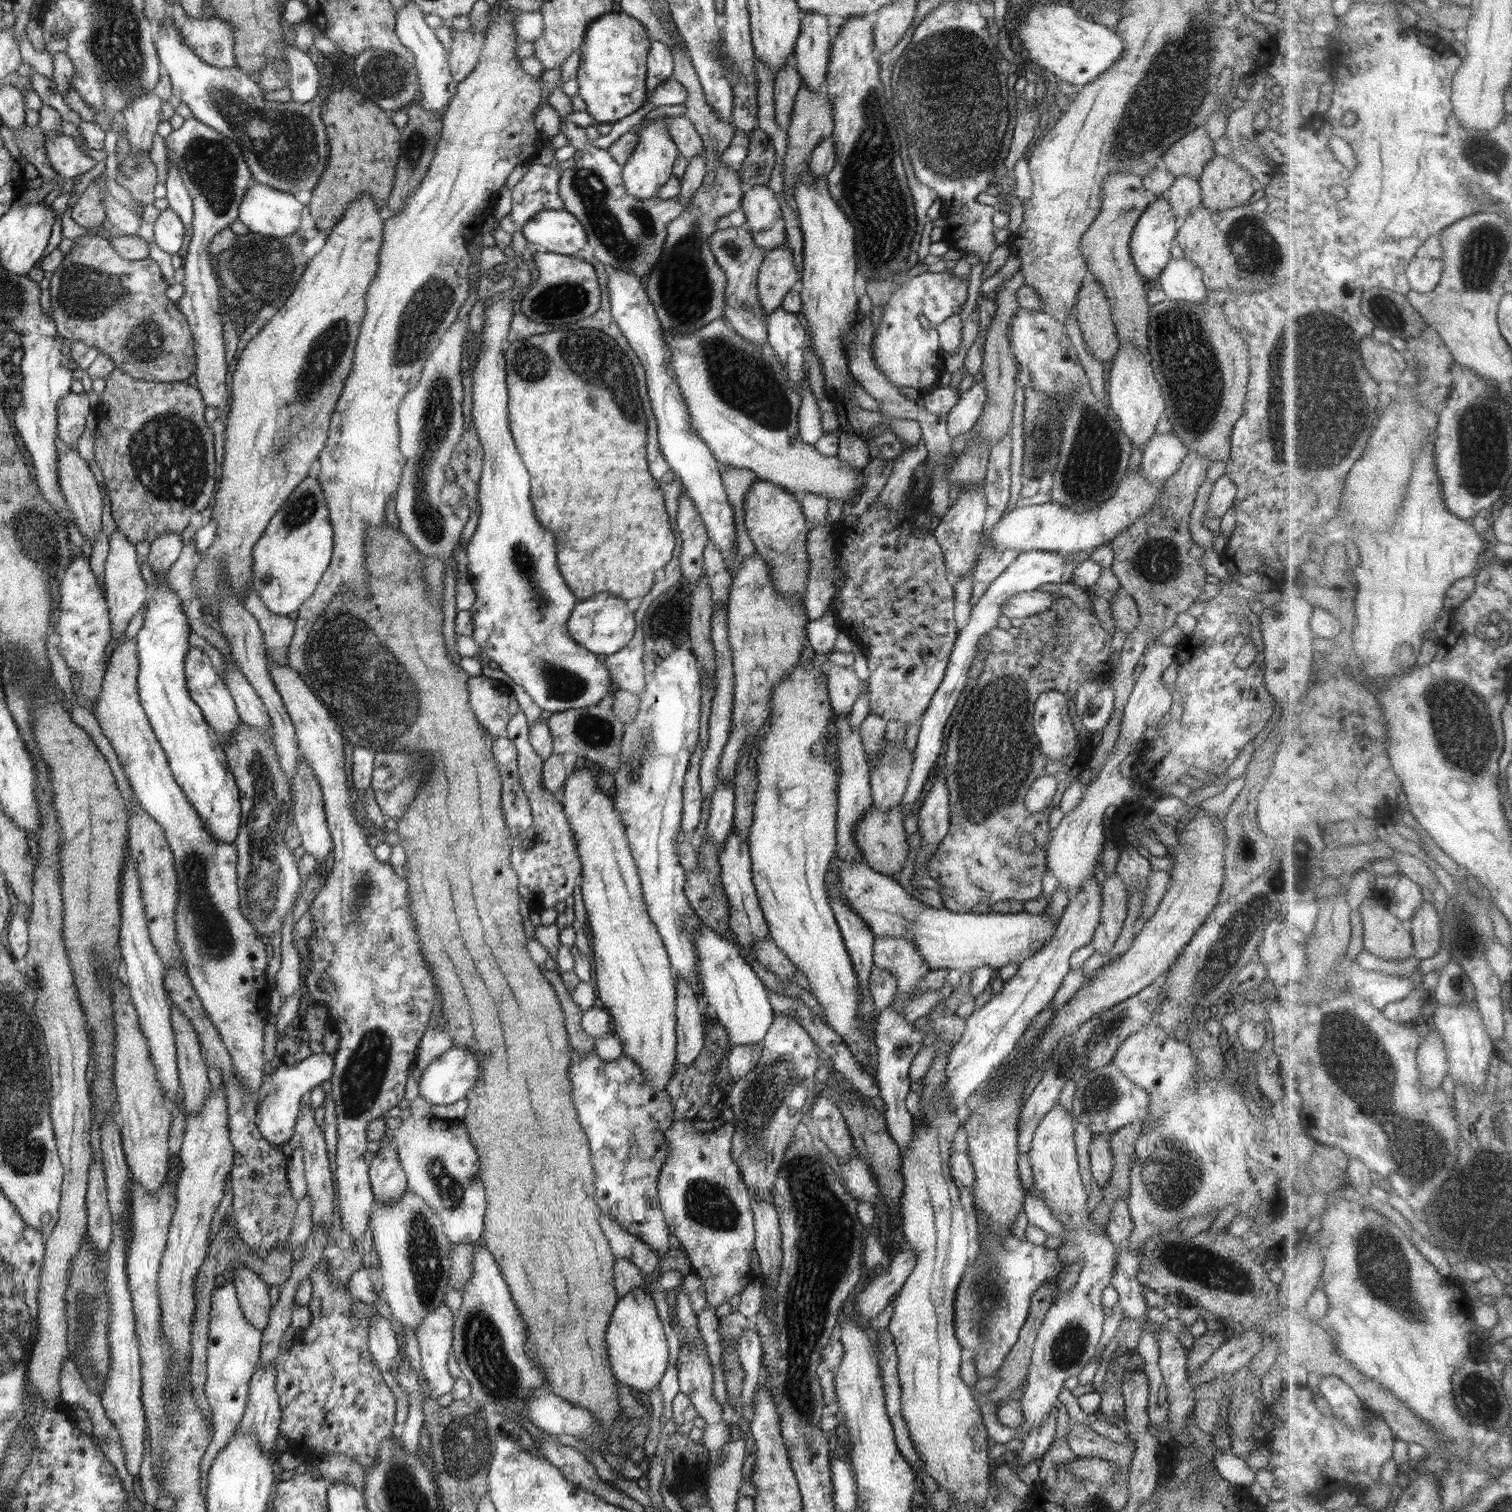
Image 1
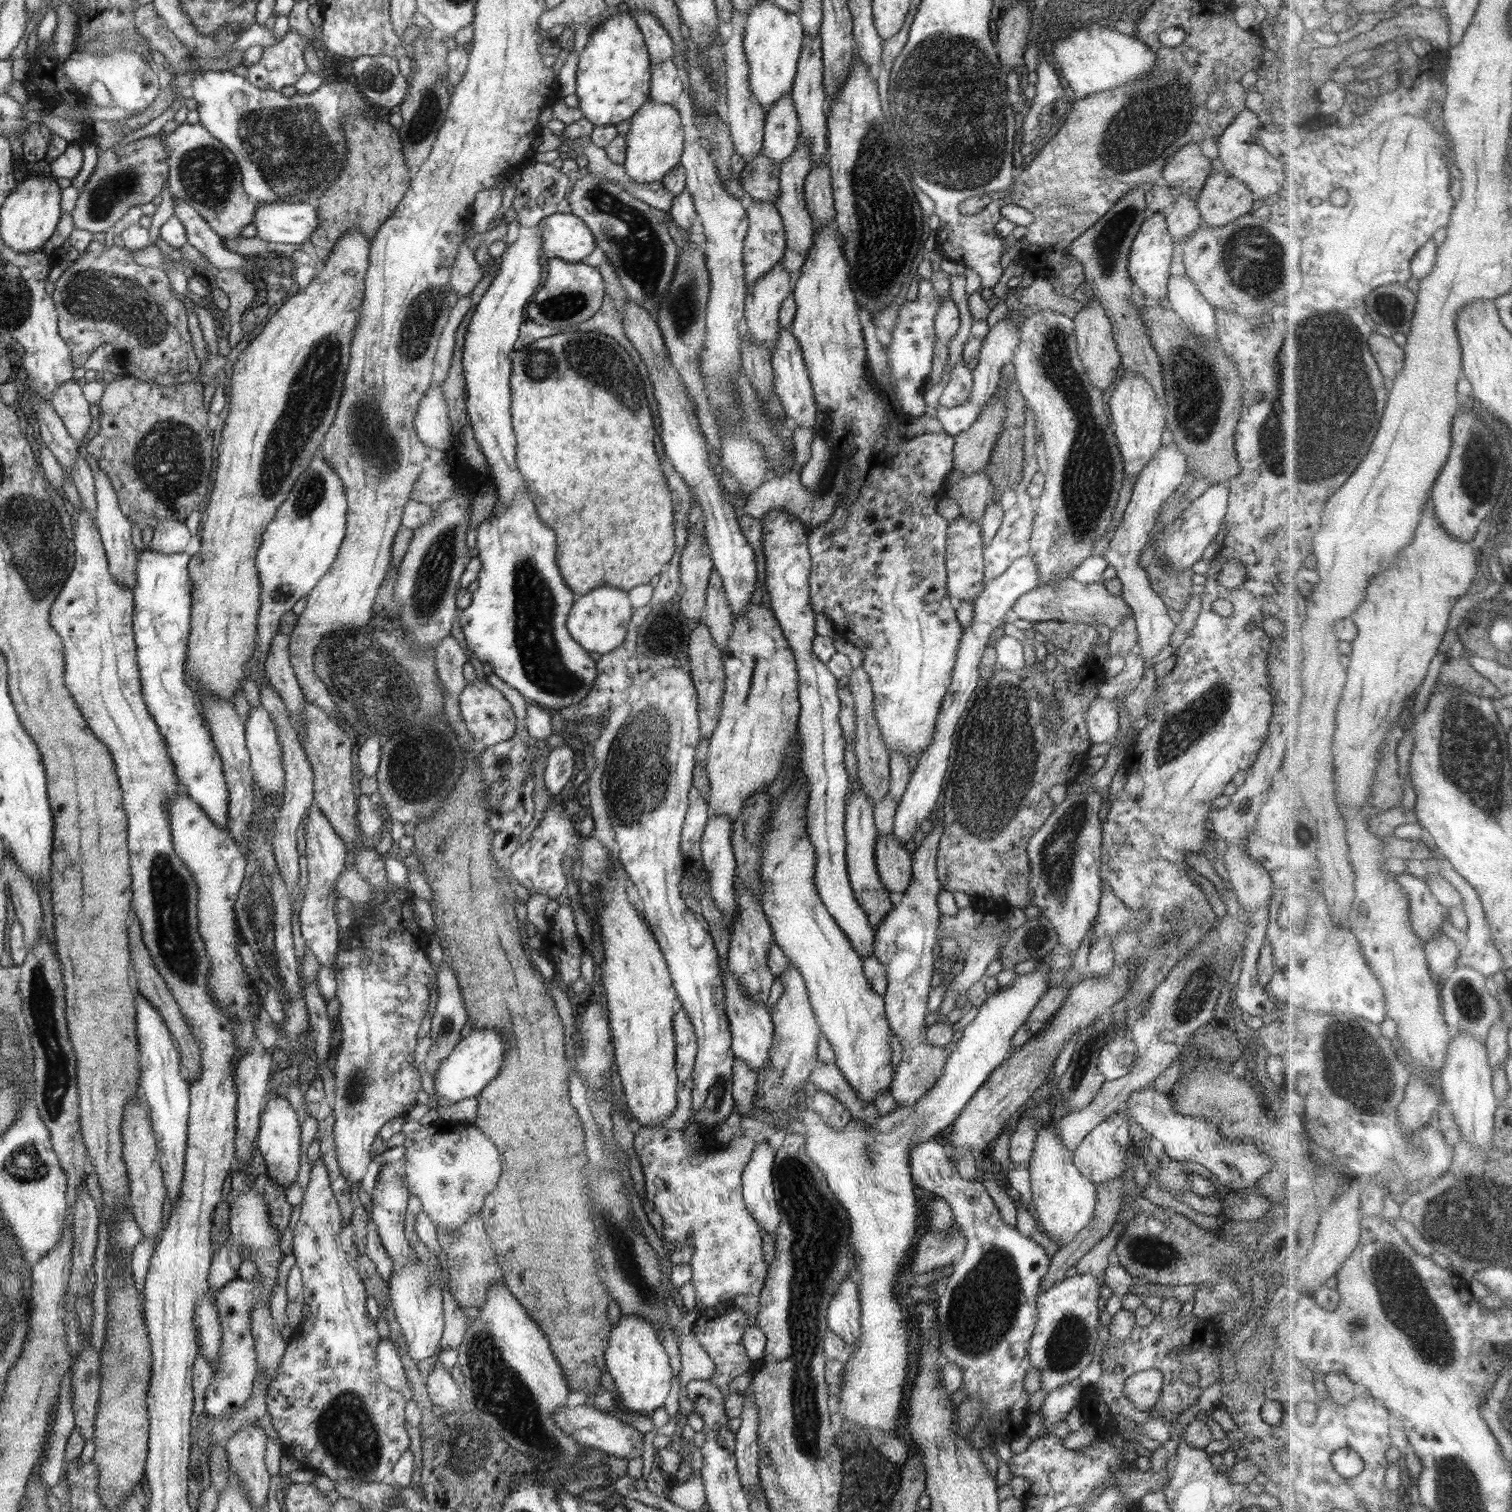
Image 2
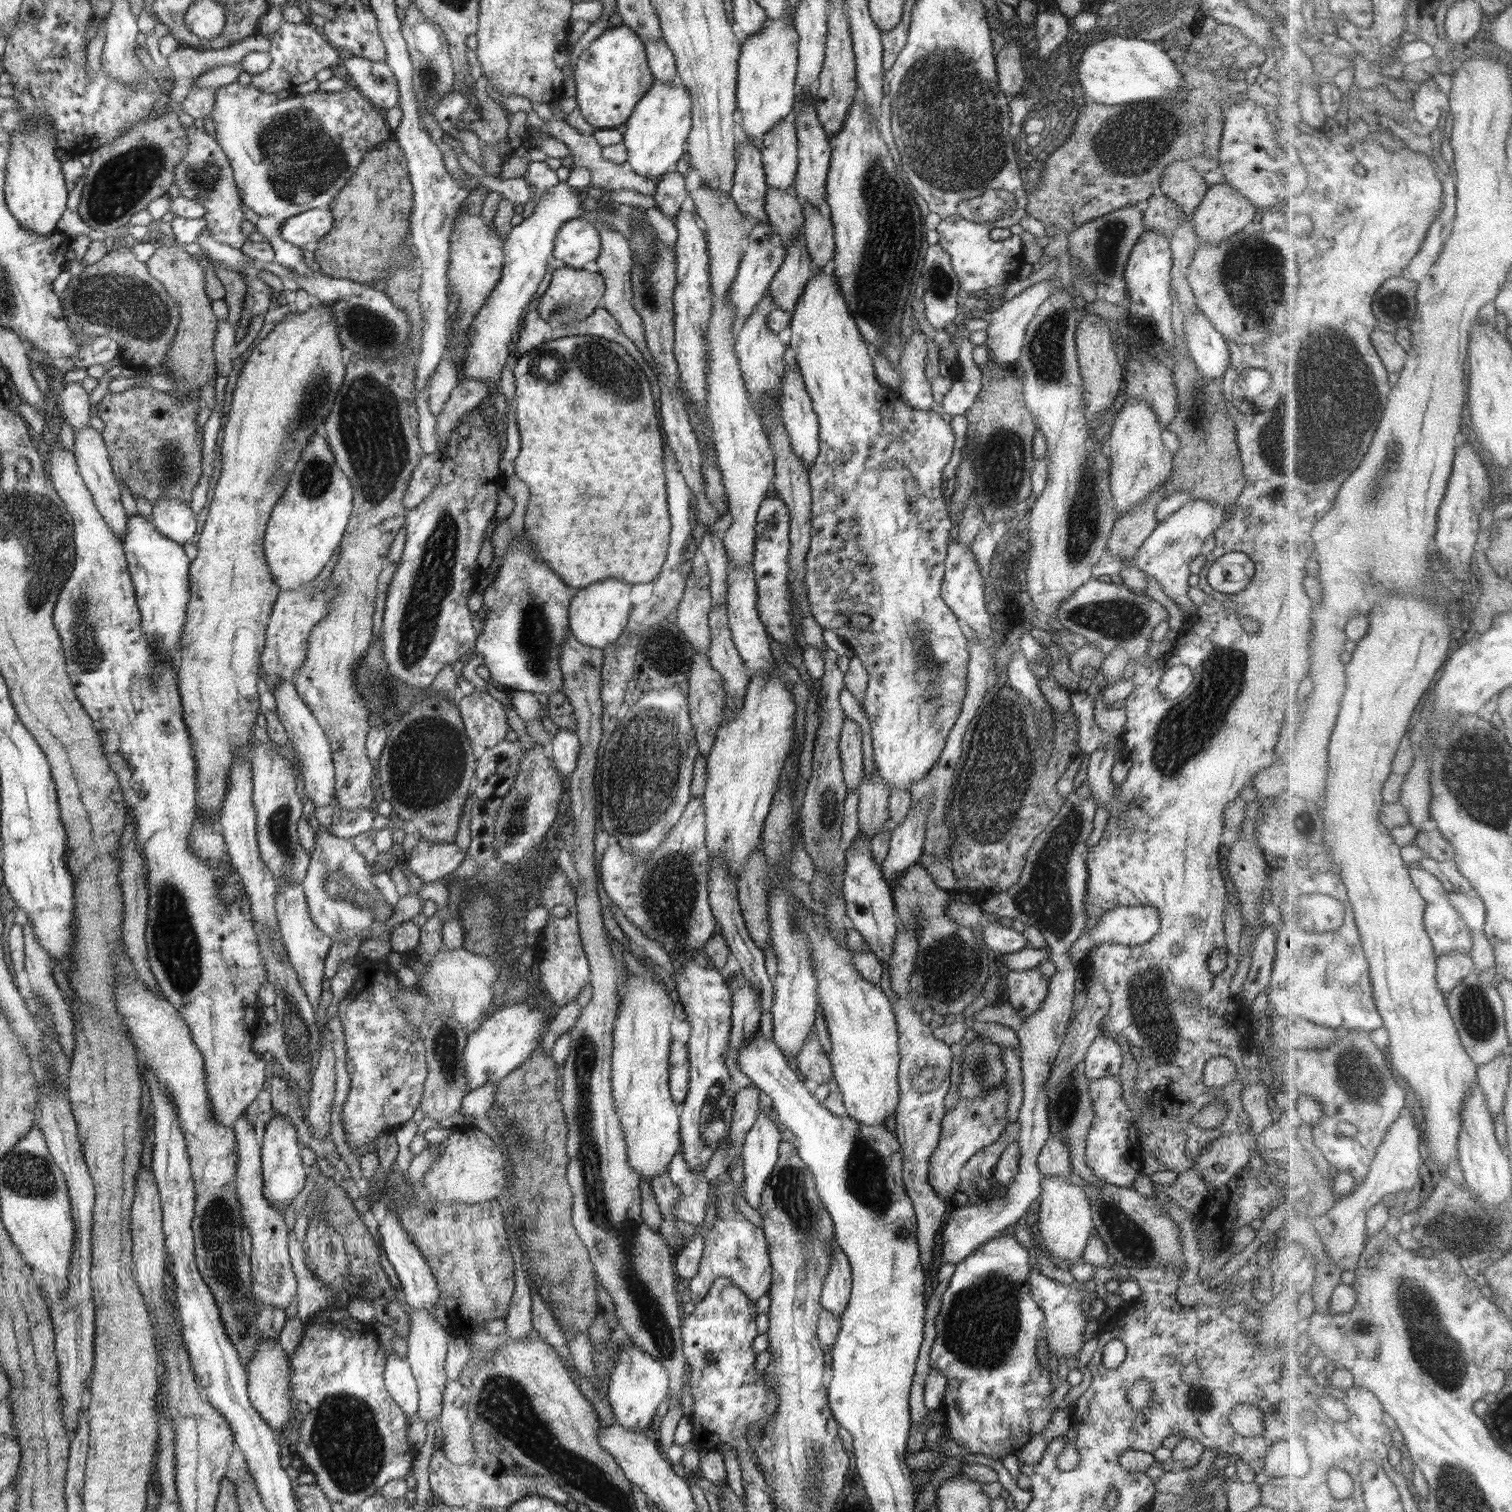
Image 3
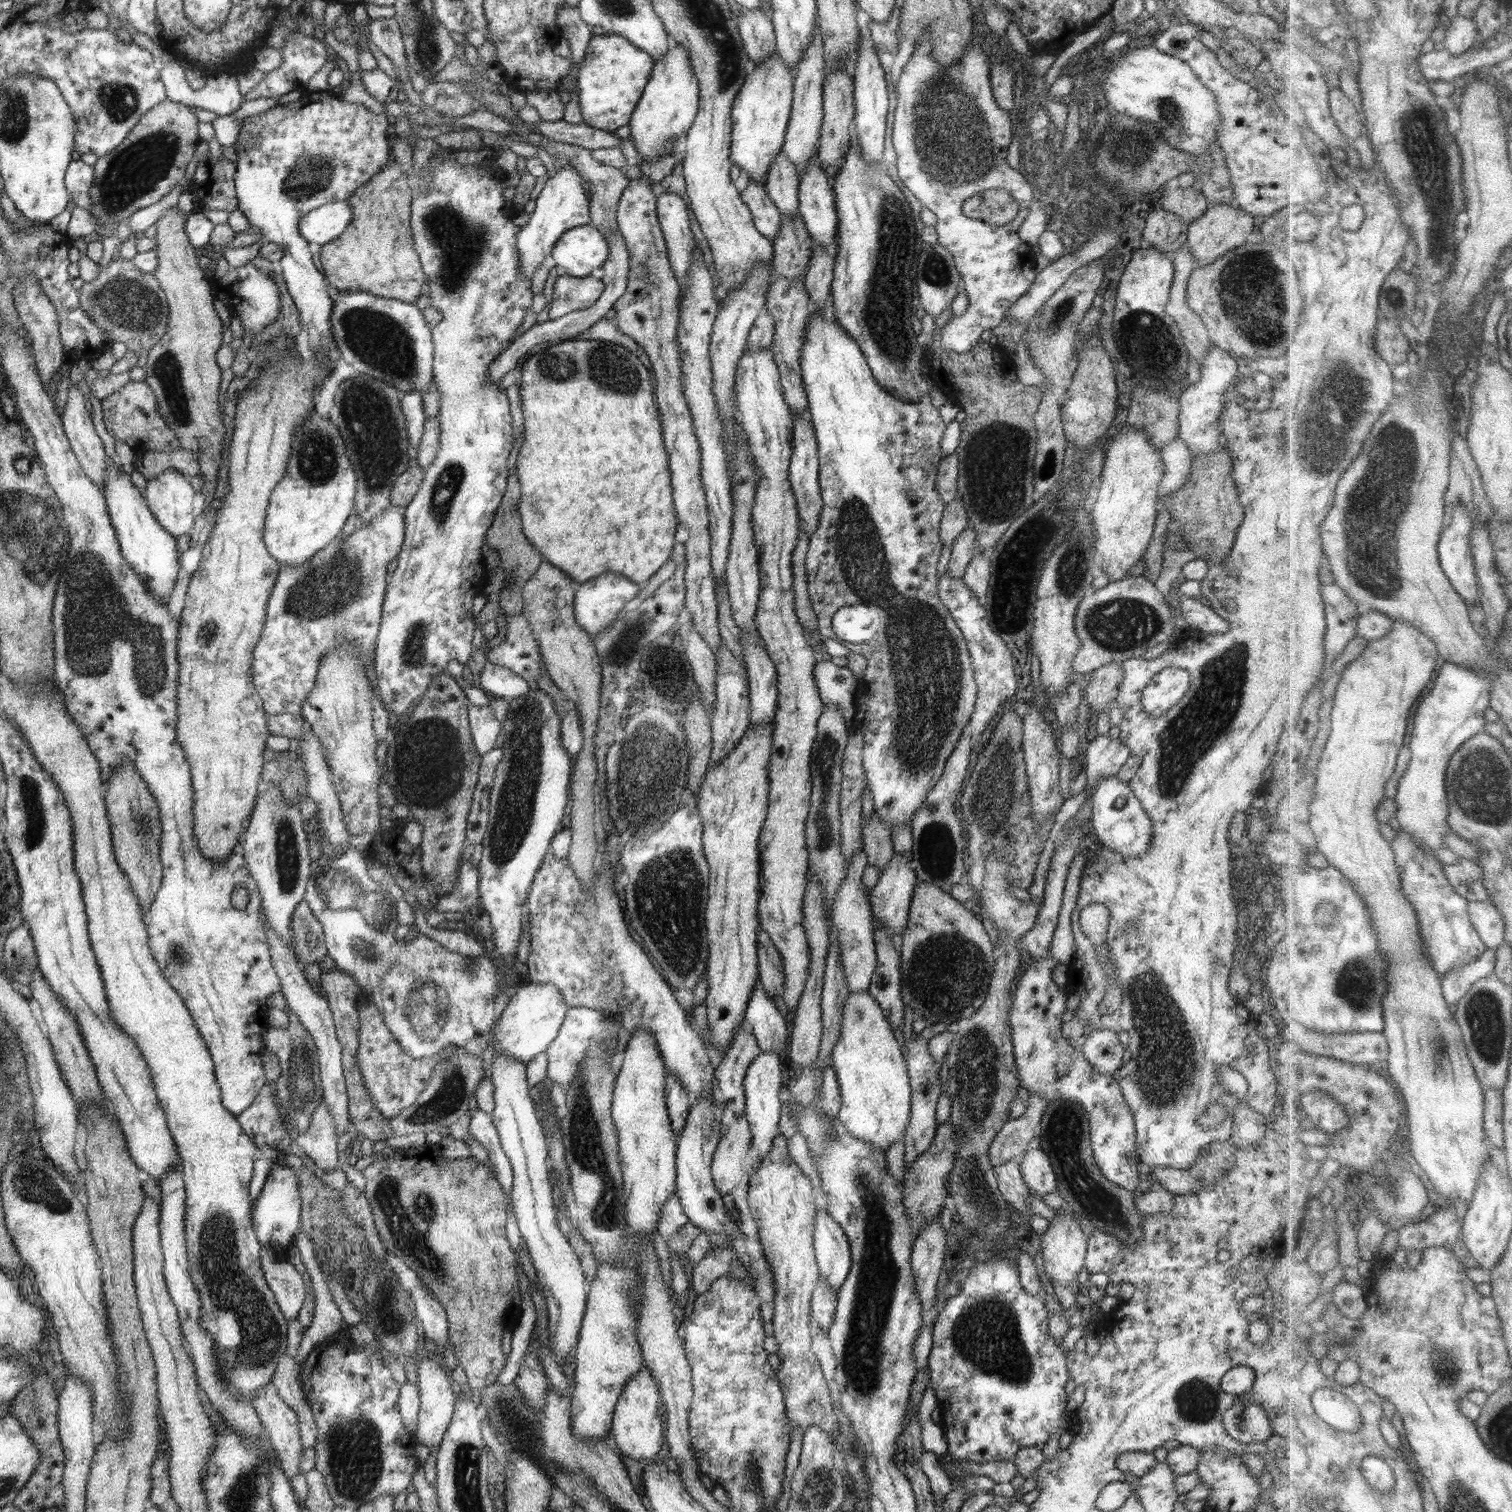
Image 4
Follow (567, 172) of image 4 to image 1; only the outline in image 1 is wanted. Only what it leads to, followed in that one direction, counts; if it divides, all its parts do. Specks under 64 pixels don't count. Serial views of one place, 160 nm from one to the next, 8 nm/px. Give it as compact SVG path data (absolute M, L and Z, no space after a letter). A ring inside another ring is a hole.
M519 262L517 269L514 271L514 276L516 278L515 285L520 286L520 289L513 289L512 293L508 296L504 296L502 300L498 300L491 307L486 308L485 315L486 320L484 321L484 329L482 331L482 340L479 343L482 343L478 353L478 361L476 366L472 370L472 422L475 424L480 442L482 443L484 449L484 464L482 467L482 474L479 480L479 496L478 501L480 501L480 518L478 519L478 526L472 538L466 546L466 554L468 560L468 575L470 583L474 587L476 598L472 608L470 608L470 614L473 619L474 624L474 634L473 638L478 642L480 650L486 653L491 660L498 663L499 669L502 672L505 672L516 684L524 687L524 690L533 698L534 702L543 710L545 714L559 713L562 711L567 711L570 709L580 709L586 708L588 706L594 706L601 704L602 700L605 700L609 696L611 691L611 684L613 680L610 678L609 670L606 668L604 661L599 660L597 654L586 650L586 648L579 646L570 636L567 629L567 622L571 615L571 610L574 610L574 606L578 602L577 596L574 596L574 593L566 586L558 566L556 566L556 542L554 542L554 536L552 532L546 532L536 516L534 516L534 510L532 510L532 504L530 504L530 474L526 472L526 466L524 462L520 460L518 456L518 450L516 450L516 445L513 439L513 436L510 432L510 423L509 423L509 412L508 412L508 401L509 394L507 391L507 382L506 382L506 361L503 355L502 340L506 339L508 336L508 330L510 328L510 323L512 320L512 311L513 311L513 302L514 296L518 294L524 287L530 282L530 273L528 273L527 268Z

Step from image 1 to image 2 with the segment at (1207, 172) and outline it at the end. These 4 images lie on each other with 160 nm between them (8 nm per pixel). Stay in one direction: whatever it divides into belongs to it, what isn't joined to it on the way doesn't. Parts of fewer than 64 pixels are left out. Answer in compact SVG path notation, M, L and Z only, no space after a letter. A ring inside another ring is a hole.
M1216 171L1210 173L1197 198L1196 206L1200 211L1202 220L1211 227L1224 226L1245 214L1252 213L1253 204L1257 201L1244 181L1234 178L1226 172Z

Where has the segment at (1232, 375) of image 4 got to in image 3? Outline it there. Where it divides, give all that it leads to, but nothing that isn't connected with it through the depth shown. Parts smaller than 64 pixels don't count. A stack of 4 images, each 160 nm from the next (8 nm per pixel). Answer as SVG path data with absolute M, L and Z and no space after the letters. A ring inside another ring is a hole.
M1202 312L1188 315L1183 325L1184 343L1198 366L1198 372L1202 372L1208 380L1222 380L1226 367L1230 365L1227 340Z

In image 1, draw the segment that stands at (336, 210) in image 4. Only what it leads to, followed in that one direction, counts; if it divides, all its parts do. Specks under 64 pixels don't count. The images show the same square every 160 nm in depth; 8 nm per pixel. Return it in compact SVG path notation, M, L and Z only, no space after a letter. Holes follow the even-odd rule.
M253 180L244 199L241 200L237 219L247 226L249 231L281 239L283 236L293 235L299 230L302 208L304 205L291 192L284 192Z

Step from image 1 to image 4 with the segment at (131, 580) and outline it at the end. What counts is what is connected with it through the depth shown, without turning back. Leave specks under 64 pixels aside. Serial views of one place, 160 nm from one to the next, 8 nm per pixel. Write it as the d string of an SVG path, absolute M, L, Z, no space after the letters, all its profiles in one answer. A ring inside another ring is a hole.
M70 381L68 402L61 415L61 421L78 462L84 468L85 475L102 489L105 487L107 475L107 456L104 453L102 440L94 429L94 424L86 409L88 400L77 384L78 382Z

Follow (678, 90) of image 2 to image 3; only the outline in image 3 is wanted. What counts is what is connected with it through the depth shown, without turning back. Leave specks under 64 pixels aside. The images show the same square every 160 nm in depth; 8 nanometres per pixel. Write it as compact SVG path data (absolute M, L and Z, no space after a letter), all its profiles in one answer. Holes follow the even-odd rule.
M662 38L642 39L644 44L648 67L653 74L654 81L670 85L678 77L675 67L675 57Z

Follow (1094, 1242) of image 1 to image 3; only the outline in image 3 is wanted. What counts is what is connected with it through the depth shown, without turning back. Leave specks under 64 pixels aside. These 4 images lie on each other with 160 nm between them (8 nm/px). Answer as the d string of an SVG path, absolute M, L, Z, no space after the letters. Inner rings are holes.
M1038 1270L1031 1272L1029 1283L1032 1298L1043 1310L1045 1316L1042 1335L1046 1338L1049 1352L1054 1354L1059 1362L1065 1358L1067 1365L1073 1368L1078 1364L1079 1352L1085 1343L1084 1330L1086 1330L1086 1324L1090 1320L1084 1316L1084 1310L1081 1306L1085 1296L1074 1285L1059 1283L1053 1278L1044 1276Z

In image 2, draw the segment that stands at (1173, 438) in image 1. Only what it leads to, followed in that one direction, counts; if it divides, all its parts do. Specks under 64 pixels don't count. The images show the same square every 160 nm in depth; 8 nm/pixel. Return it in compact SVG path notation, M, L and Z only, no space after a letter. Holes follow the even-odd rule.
M1174 442L1169 445L1160 445L1157 453L1137 476L1128 508L1110 540L1106 553L1101 555L1108 565L1115 568L1117 578L1123 584L1121 597L1133 613L1137 626L1137 648L1139 655L1146 662L1146 667L1153 666L1151 663L1153 656L1158 655L1164 645L1169 645L1175 624L1166 613L1168 607L1159 594L1152 590L1148 575L1140 567L1140 553L1150 540L1150 532L1154 530L1160 508L1183 483L1187 470L1186 457Z

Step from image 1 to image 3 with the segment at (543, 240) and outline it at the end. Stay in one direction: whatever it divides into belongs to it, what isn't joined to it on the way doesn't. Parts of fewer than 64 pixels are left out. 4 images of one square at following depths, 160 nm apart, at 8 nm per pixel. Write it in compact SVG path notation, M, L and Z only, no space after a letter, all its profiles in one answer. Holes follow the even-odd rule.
M584 218L567 220L555 234L554 248L547 260L548 274L552 274L561 266L583 269L588 262L597 260L601 249L601 238L597 228Z

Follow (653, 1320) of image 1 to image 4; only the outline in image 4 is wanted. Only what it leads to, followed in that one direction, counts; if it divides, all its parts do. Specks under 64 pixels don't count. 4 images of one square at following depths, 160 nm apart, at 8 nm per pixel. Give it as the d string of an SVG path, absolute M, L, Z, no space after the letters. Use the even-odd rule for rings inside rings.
M643 1366L626 1381L626 1384L623 1384L614 1407L612 1435L609 1435L605 1441L627 1458L639 1462L640 1460L650 1462L656 1459L665 1440L664 1424L660 1416L656 1415L661 1404L661 1392L657 1378L650 1369Z

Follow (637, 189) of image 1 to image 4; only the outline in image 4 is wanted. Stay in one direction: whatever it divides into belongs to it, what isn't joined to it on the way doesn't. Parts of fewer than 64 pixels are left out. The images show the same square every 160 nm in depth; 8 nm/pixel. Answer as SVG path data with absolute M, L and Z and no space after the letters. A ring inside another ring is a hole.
M668 35L668 53L654 62L650 79L642 97L636 103L627 124L630 126L631 140L637 148L642 162L652 163L666 156L665 146L669 140L685 136L697 115L700 100L699 81L691 71L688 51Z

